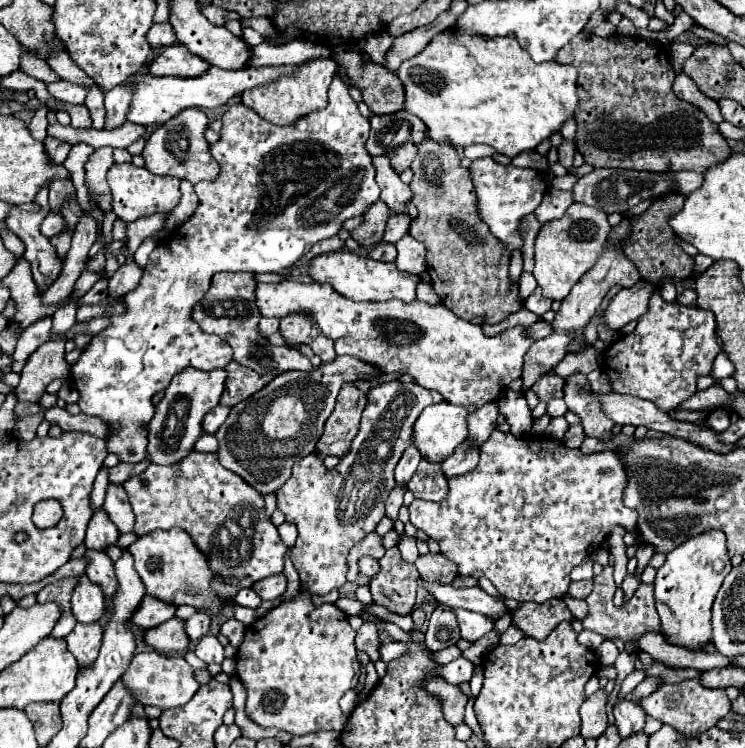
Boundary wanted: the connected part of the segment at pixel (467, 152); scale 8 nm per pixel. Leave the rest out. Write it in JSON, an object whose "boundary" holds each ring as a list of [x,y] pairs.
{"boundary":[[[472,144],[468,148],[464,148],[464,156],[470,158],[470,160],[478,160],[478,158],[490,158],[494,156],[496,150],[492,150],[490,146],[484,146],[484,144]]]}

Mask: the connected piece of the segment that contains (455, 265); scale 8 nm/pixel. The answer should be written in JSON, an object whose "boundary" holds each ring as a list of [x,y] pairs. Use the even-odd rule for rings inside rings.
{"boundary":[[[426,134],[418,144],[412,172],[412,204],[418,208],[418,218],[410,224],[410,236],[426,246],[428,274],[440,302],[464,320],[482,316],[486,324],[496,324],[520,310],[518,286],[512,286],[508,276],[510,258],[504,258],[504,246],[496,242],[476,214],[476,192],[470,172],[460,164],[456,148],[450,142],[436,142]]]}

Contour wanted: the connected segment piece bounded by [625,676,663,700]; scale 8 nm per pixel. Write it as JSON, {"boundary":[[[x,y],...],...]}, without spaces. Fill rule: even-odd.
{"boundary":[[[646,677],[632,692],[625,696],[627,700],[645,698],[655,692],[663,682],[657,677]]]}

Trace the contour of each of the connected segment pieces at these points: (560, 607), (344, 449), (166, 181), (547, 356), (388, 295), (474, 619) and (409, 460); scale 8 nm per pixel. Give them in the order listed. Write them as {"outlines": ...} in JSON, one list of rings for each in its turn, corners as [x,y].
{"outlines":[[[[552,598],[544,604],[524,602],[518,604],[514,610],[508,610],[508,614],[512,616],[512,626],[534,640],[544,640],[554,630],[554,626],[564,620],[574,620],[562,598]]],[[[344,384],[338,398],[334,412],[326,420],[324,432],[316,442],[316,456],[346,456],[350,450],[352,440],[360,432],[360,418],[366,406],[366,394],[360,392],[354,384]]],[[[114,164],[108,170],[108,184],[114,196],[114,202],[112,202],[114,214],[122,222],[134,222],[142,216],[150,216],[156,212],[170,214],[182,196],[178,178],[156,178],[146,168],[136,168],[134,164]]],[[[550,334],[542,340],[536,340],[530,346],[528,354],[524,356],[520,392],[530,390],[532,384],[540,376],[544,376],[548,370],[552,370],[566,356],[566,344],[568,344],[568,338],[564,338],[564,334]]],[[[332,250],[332,252],[316,256],[308,266],[308,274],[314,282],[330,284],[336,292],[340,292],[342,296],[350,300],[372,300],[372,302],[392,300],[392,298],[412,302],[416,298],[416,284],[420,280],[414,274],[400,272],[394,264],[372,260],[372,258],[362,258],[348,250]]],[[[454,610],[454,612],[458,616],[460,636],[468,642],[476,642],[478,638],[482,638],[484,634],[488,634],[494,628],[494,622],[484,614],[476,614],[476,612],[468,612],[468,610]]],[[[408,446],[408,450],[402,454],[396,470],[394,470],[394,478],[398,486],[404,486],[410,482],[410,478],[414,476],[416,468],[420,464],[420,454],[416,454],[416,450],[412,450],[412,446]]]]}

